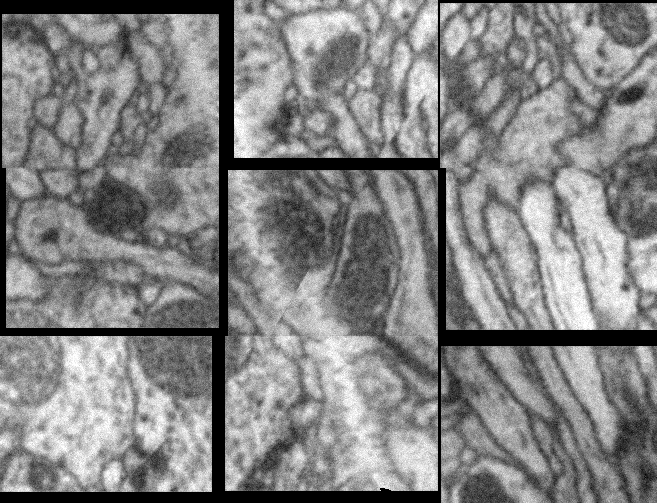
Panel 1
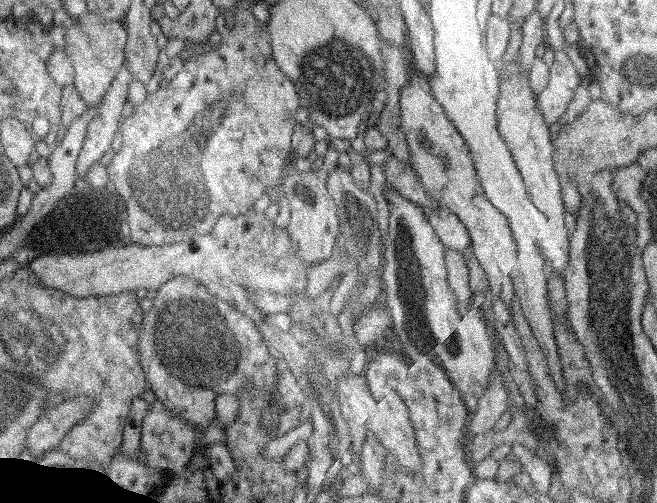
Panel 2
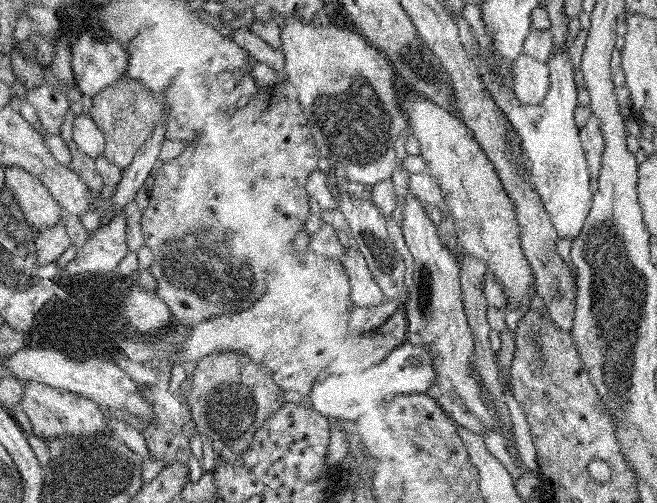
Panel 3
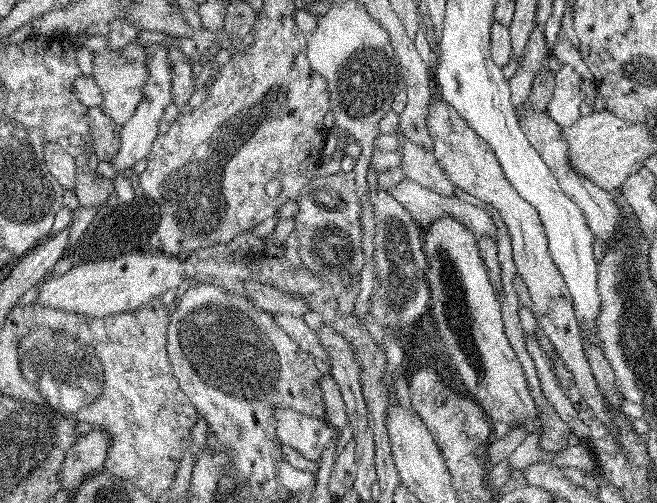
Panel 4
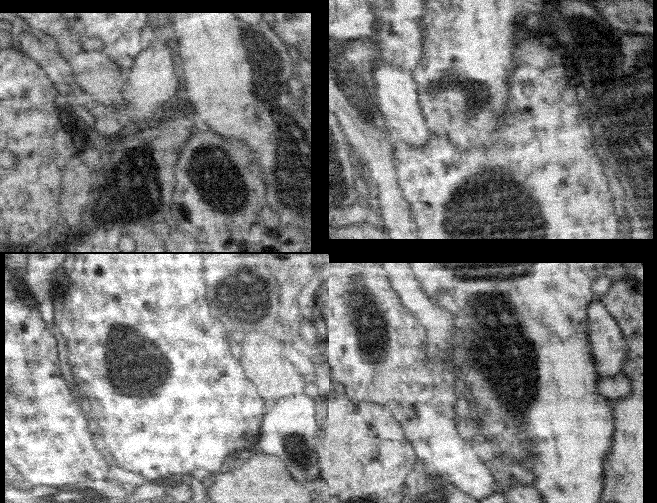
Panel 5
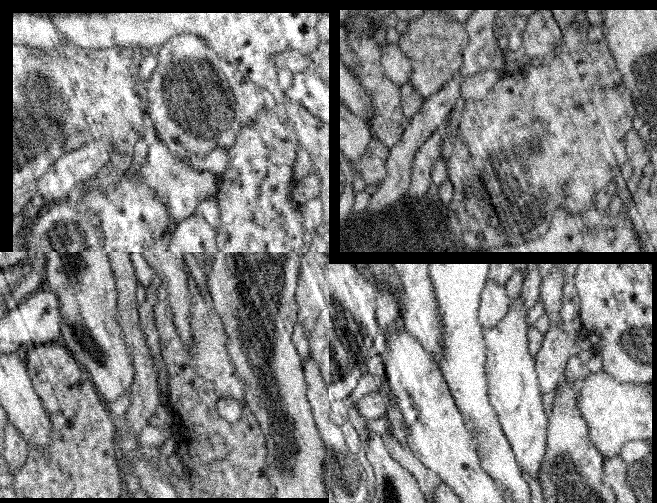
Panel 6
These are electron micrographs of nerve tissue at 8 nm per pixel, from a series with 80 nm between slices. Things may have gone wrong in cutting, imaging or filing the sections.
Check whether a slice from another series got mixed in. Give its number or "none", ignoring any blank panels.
5

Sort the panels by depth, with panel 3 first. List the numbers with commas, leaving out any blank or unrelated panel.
3, 6, 2, 4, 1

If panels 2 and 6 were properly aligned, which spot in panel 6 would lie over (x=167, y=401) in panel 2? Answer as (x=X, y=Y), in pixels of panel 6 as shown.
(x=169, y=156)

